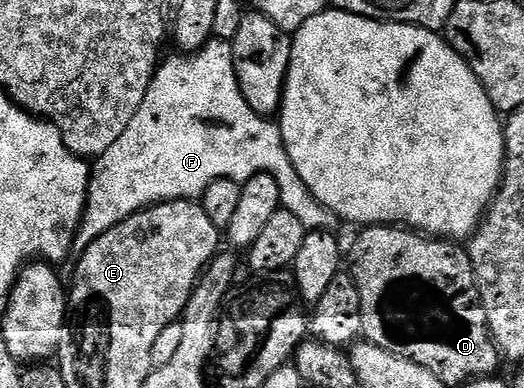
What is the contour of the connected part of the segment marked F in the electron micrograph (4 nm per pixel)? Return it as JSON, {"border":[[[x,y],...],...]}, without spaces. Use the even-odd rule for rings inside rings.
{"border":[[[213,40],[200,50],[176,52],[173,58],[167,58],[157,65],[150,88],[138,112],[134,112],[134,120],[126,124],[126,132],[122,132],[122,136],[118,136],[118,140],[114,140],[114,144],[106,148],[102,157],[91,163],[86,208],[67,261],[72,264],[77,262],[86,248],[90,248],[90,244],[94,244],[98,236],[102,236],[102,232],[110,232],[114,224],[122,224],[122,220],[134,216],[138,211],[155,206],[157,202],[199,199],[206,188],[214,184],[214,180],[223,178],[243,184],[259,174],[274,176],[280,189],[280,205],[283,209],[294,212],[294,216],[302,220],[309,232],[331,231],[338,219],[313,196],[306,184],[302,184],[302,176],[298,176],[286,152],[279,125],[271,117],[254,112],[254,108],[246,104],[246,96],[242,96],[234,68],[231,41]]]}

